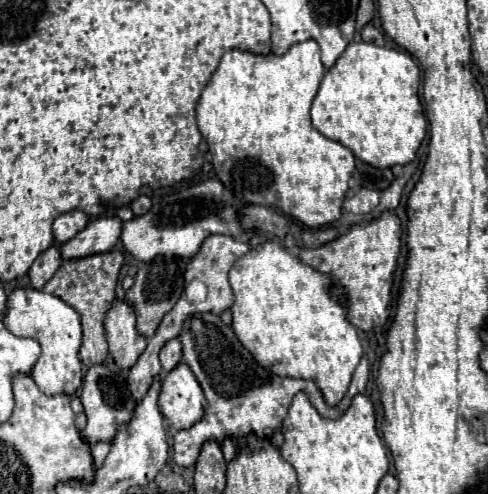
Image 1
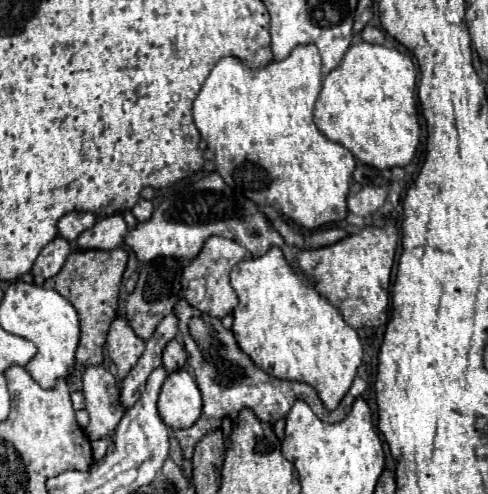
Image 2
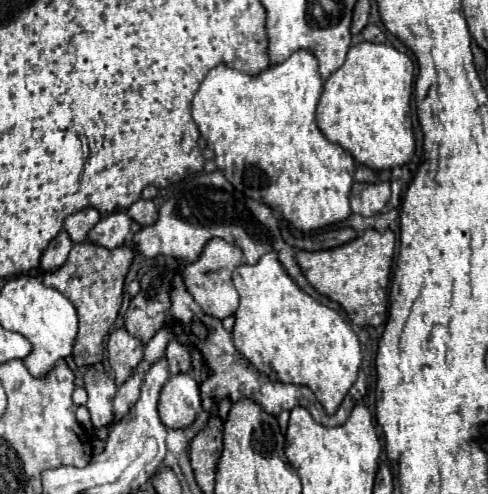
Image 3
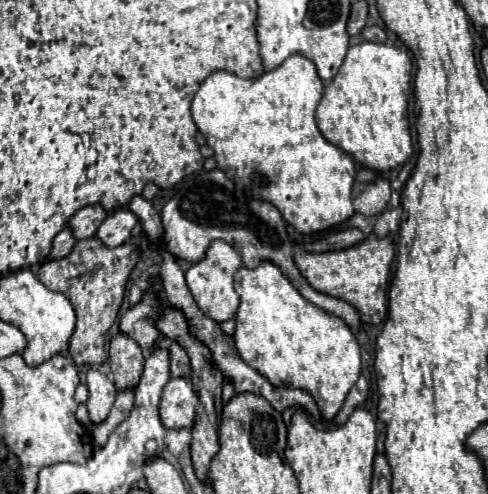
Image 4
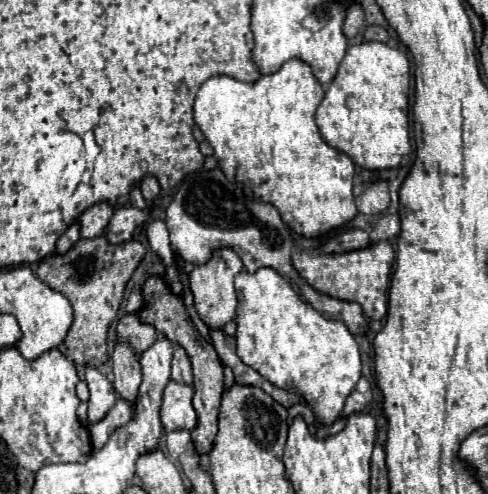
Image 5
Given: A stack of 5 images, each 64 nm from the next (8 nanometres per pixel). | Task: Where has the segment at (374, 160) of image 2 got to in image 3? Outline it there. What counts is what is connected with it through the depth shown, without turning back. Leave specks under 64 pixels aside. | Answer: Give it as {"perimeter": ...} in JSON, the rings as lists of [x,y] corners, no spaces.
{"perimeter":[[[360,42],[348,50],[346,62],[324,82],[324,92],[316,108],[320,132],[334,144],[348,150],[356,162],[372,170],[404,166],[414,156],[414,132],[410,120],[410,96],[414,85],[414,64],[408,54],[374,42]]]}

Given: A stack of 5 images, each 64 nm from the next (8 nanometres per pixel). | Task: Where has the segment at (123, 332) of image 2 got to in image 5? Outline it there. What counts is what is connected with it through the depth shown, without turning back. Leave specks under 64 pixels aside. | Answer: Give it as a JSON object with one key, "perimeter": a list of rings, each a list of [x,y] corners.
{"perimeter":[[[116,344],[114,354],[114,390],[120,398],[132,404],[136,408],[138,400],[138,388],[142,382],[142,372],[140,372],[140,362],[134,356],[132,348],[128,344]]]}

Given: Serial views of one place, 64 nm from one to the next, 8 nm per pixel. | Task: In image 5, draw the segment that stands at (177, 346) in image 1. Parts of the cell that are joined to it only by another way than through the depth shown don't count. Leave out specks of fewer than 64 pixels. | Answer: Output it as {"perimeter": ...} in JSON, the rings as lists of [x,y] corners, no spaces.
{"perimeter":[[[178,344],[174,346],[174,358],[172,358],[172,380],[176,380],[176,382],[184,382],[184,384],[192,386],[192,368],[190,368],[190,360],[188,360],[184,348],[180,348]]]}

